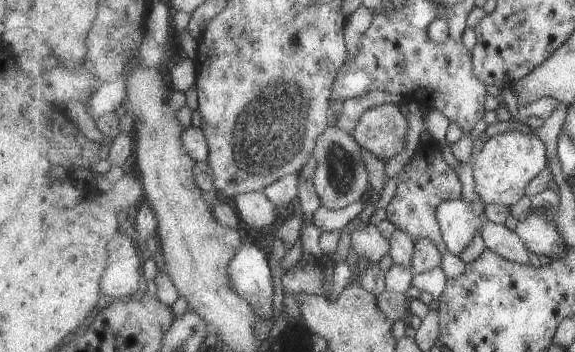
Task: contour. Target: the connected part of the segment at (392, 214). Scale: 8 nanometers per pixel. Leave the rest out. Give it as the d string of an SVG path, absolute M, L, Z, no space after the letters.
M420 143L417 152L399 172L399 184L395 196L387 206L388 219L397 227L408 232L413 238L432 239L440 248L442 257L449 252L438 219L438 208L442 202L461 199L464 184L460 174L451 168L437 145Z

